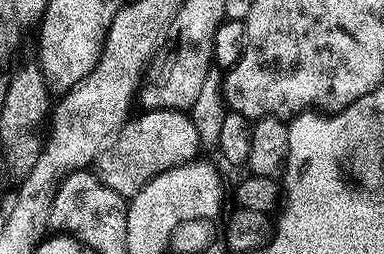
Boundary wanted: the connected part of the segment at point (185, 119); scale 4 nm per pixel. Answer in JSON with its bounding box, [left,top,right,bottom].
[96,109,203,199]

